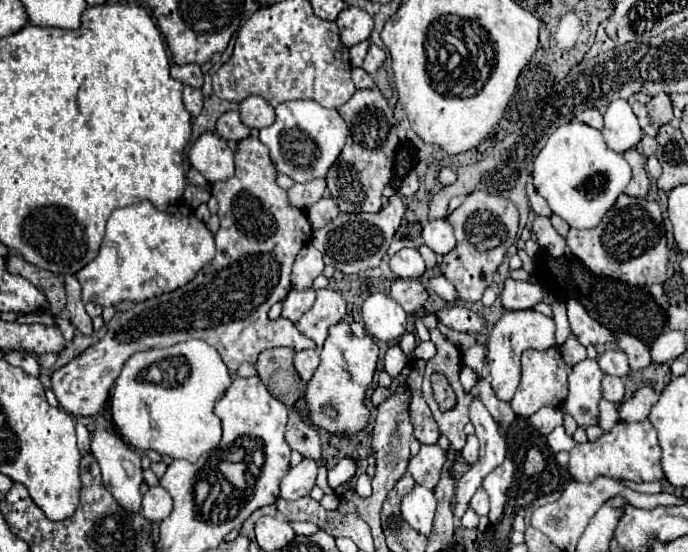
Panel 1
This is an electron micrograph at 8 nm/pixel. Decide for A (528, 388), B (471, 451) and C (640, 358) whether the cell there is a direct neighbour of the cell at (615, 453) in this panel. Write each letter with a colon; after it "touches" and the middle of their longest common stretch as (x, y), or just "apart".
A: apart
B: apart
C: apart

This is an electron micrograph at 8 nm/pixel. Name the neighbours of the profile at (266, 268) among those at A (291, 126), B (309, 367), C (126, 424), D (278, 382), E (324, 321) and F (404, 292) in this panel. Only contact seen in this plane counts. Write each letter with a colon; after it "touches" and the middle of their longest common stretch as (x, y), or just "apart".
A: touches (268, 154)
B: touches (305, 349)
C: touches (170, 346)
D: touches (273, 347)
E: touches (305, 335)
F: apart

